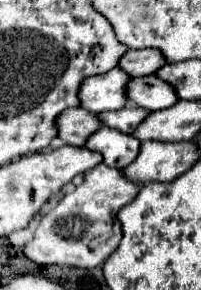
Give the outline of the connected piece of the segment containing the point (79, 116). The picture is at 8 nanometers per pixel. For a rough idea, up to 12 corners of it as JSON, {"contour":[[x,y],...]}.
{"contour":[[77,107],[57,115],[57,137],[83,145],[101,123]]}

